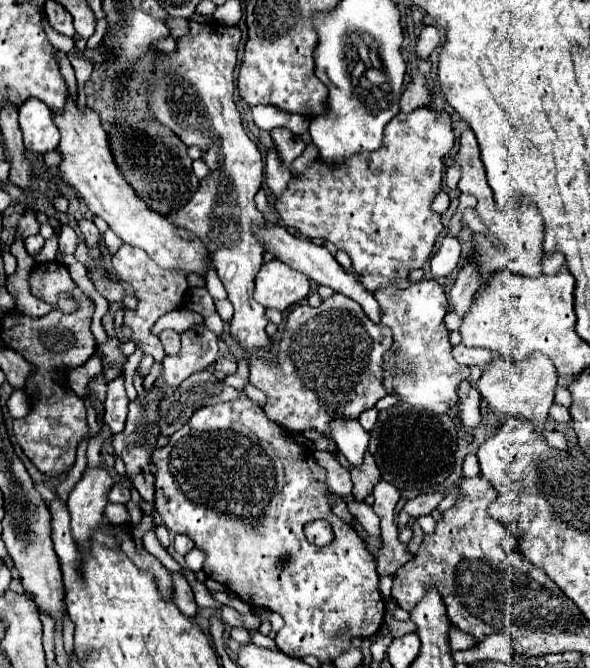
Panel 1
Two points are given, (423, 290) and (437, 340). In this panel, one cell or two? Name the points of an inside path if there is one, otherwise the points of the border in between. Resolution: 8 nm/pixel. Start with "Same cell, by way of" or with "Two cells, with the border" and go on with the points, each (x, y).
Same cell, by way of (435, 315)

